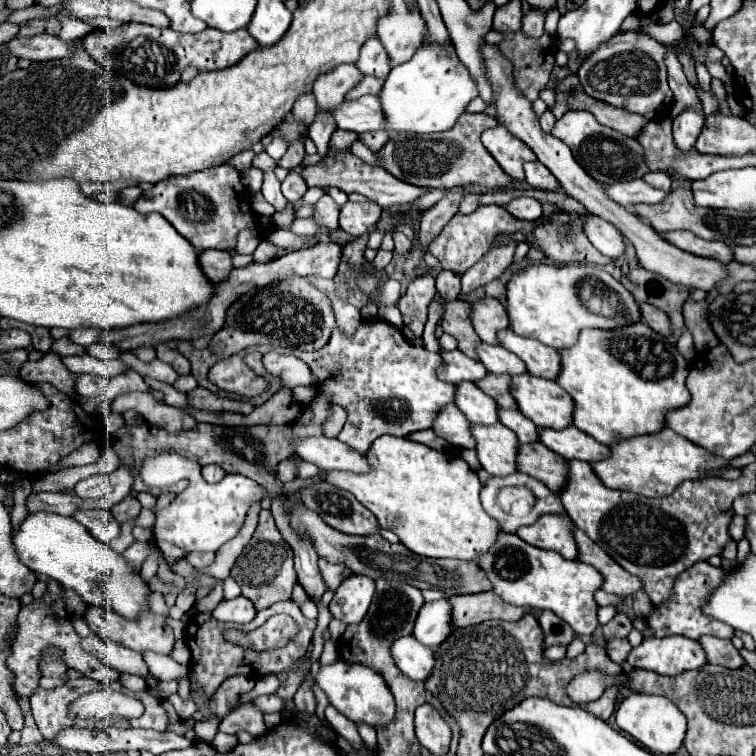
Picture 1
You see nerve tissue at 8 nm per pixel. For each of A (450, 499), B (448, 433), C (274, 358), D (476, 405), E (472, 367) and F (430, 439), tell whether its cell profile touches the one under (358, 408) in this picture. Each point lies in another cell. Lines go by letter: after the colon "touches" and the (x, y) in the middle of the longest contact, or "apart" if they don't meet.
A: touches (381, 436)
B: touches (437, 410)
C: touches (310, 372)
D: touches (453, 393)
E: touches (436, 373)
F: touches (417, 430)

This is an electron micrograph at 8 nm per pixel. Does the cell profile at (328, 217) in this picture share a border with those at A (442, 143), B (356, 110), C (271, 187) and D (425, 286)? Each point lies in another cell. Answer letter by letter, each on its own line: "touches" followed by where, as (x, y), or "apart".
A: apart
B: apart
C: apart
D: apart

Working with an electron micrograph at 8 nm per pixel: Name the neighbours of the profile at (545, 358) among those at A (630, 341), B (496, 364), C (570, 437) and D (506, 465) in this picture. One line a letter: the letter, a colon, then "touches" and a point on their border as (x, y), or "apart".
A: touches (559, 364)
B: touches (515, 355)
C: apart
D: apart

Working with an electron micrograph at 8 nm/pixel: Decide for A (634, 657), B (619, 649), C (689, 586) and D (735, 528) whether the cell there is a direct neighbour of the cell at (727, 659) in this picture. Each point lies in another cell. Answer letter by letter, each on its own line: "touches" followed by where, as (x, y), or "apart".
A: touches (703, 650)
B: apart
C: touches (714, 636)
D: apart

